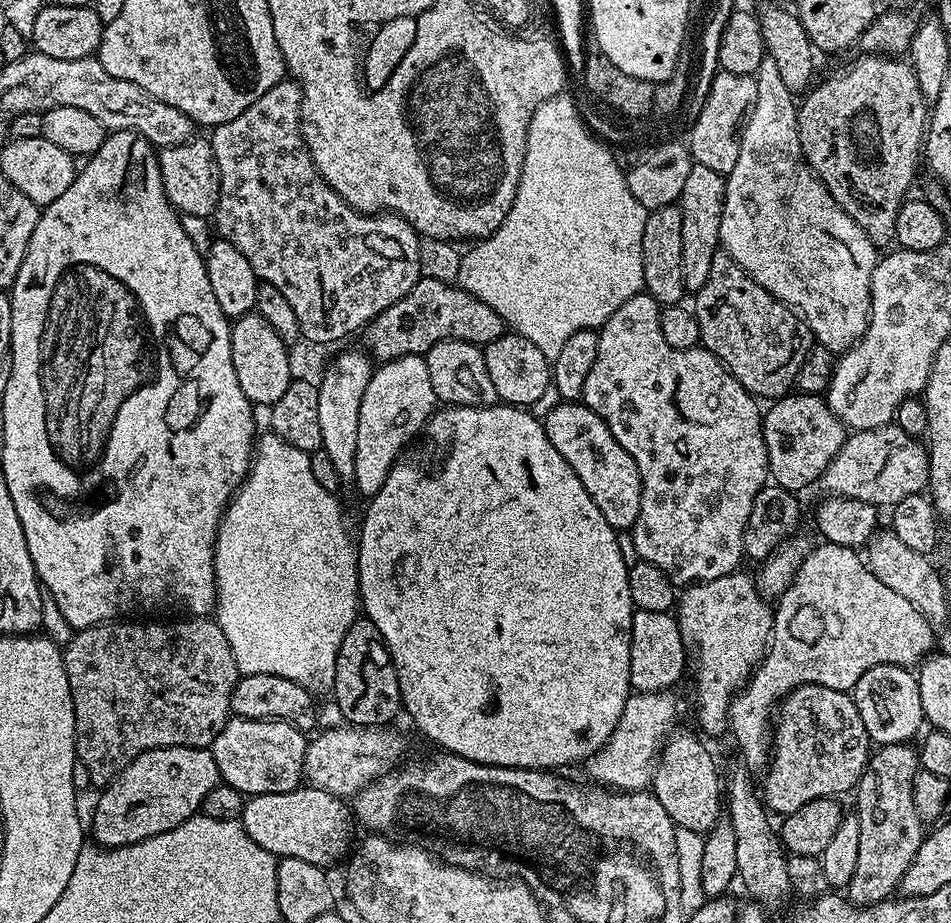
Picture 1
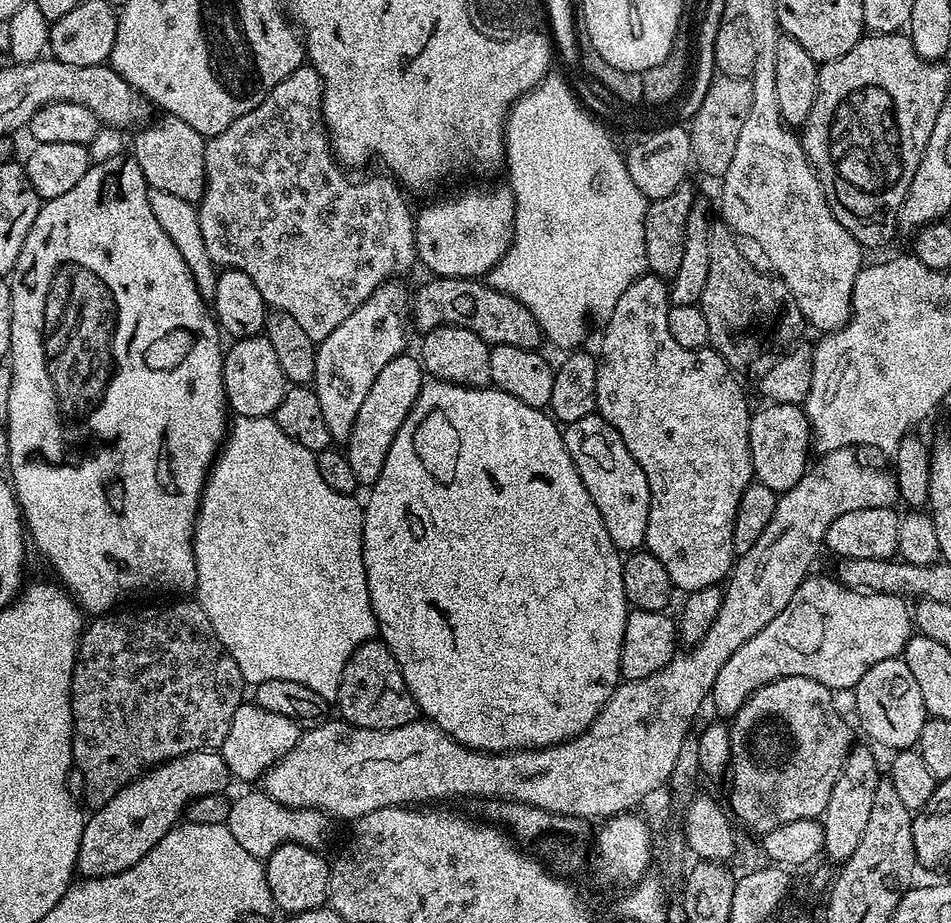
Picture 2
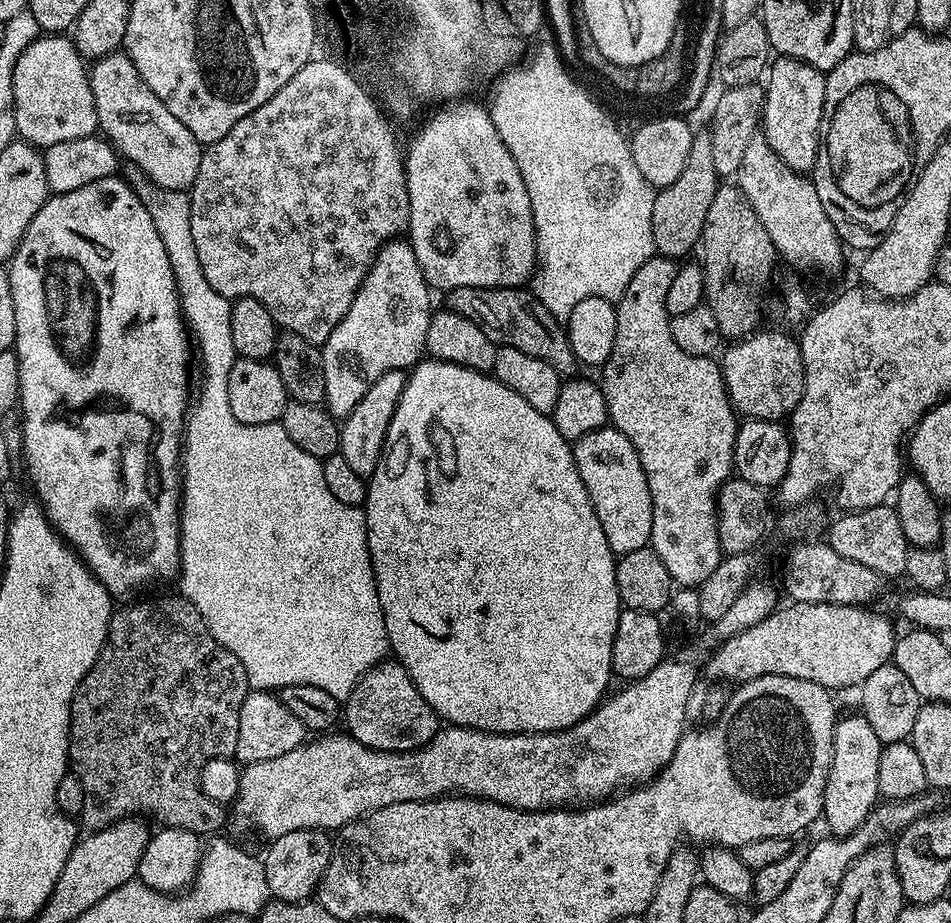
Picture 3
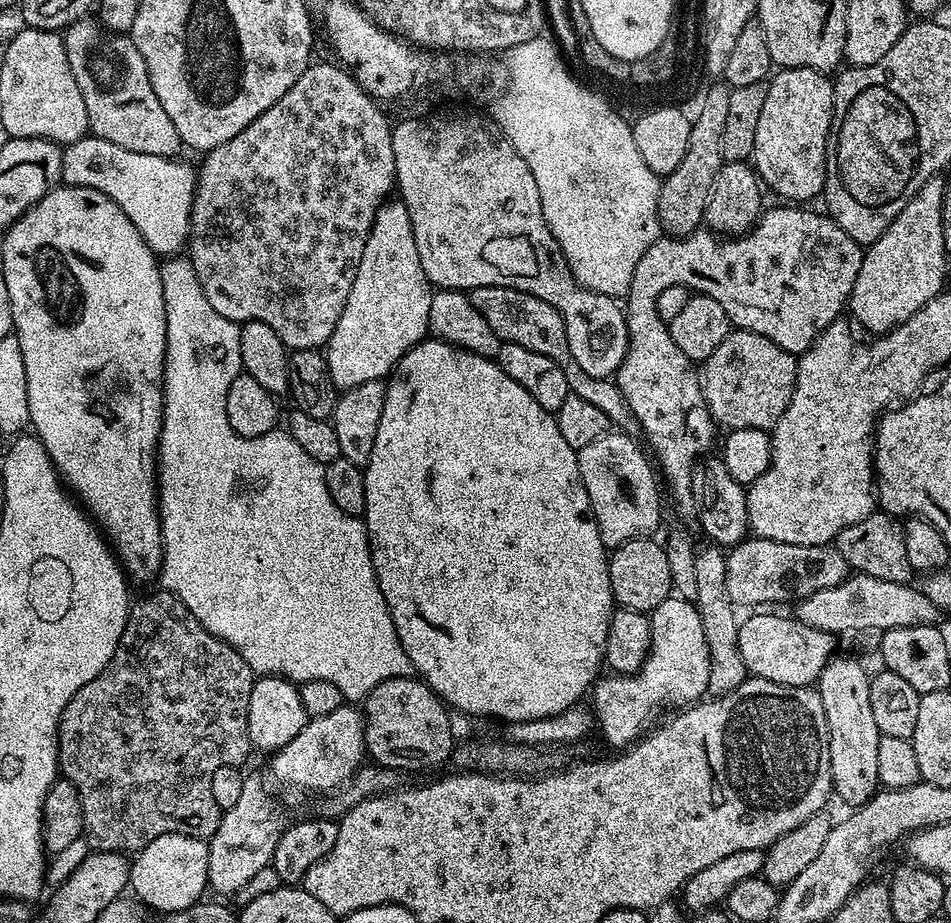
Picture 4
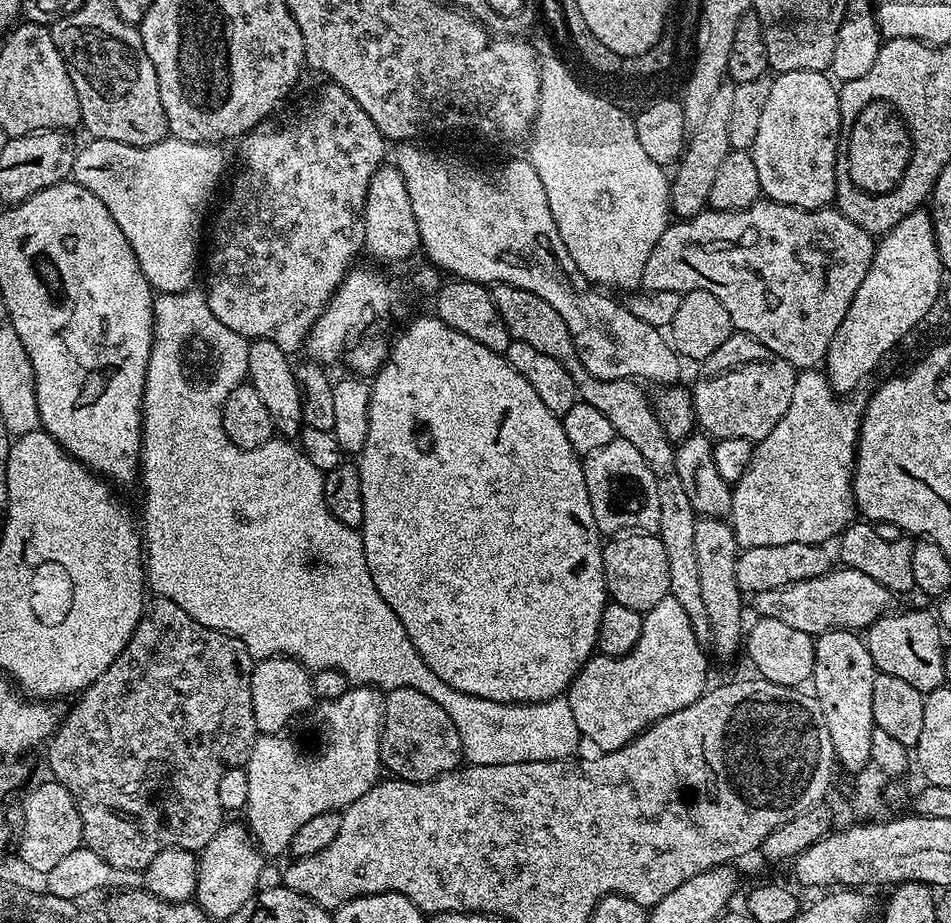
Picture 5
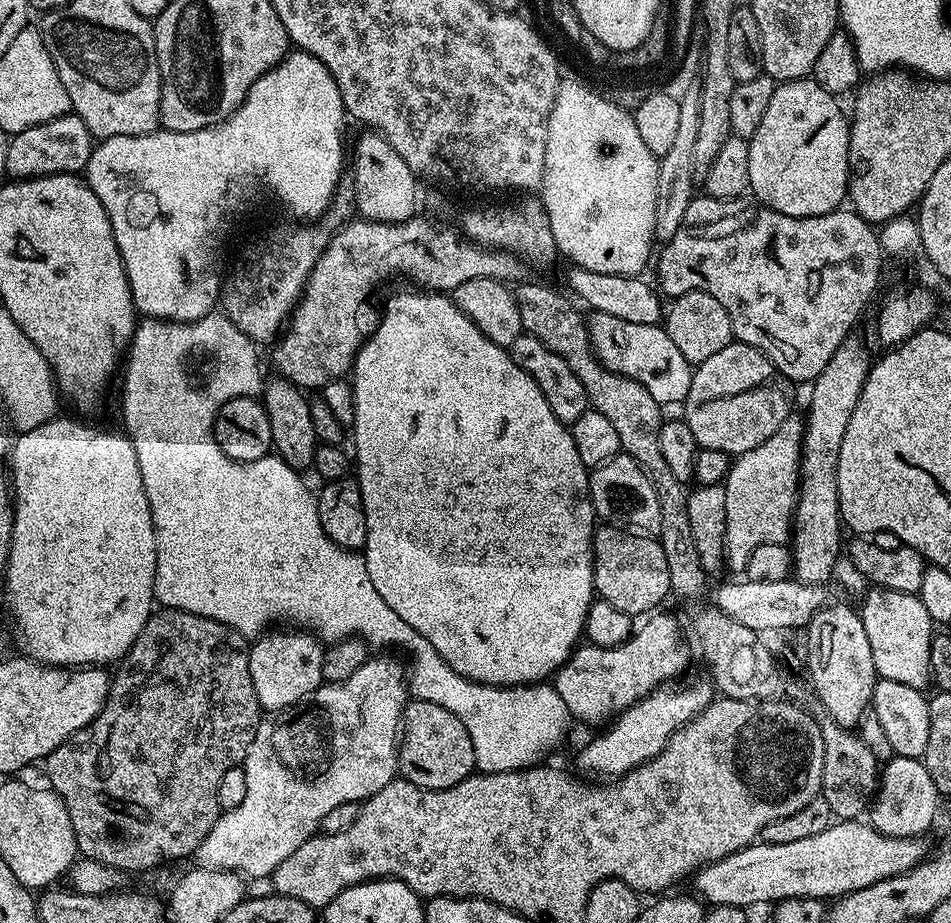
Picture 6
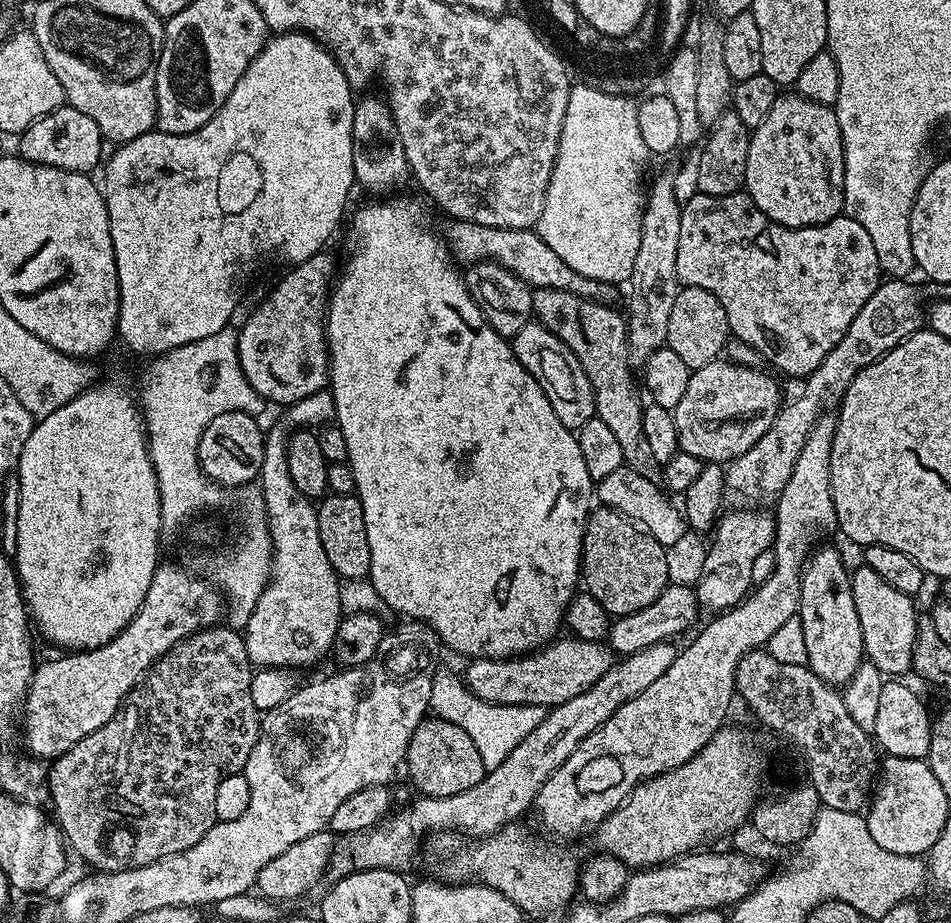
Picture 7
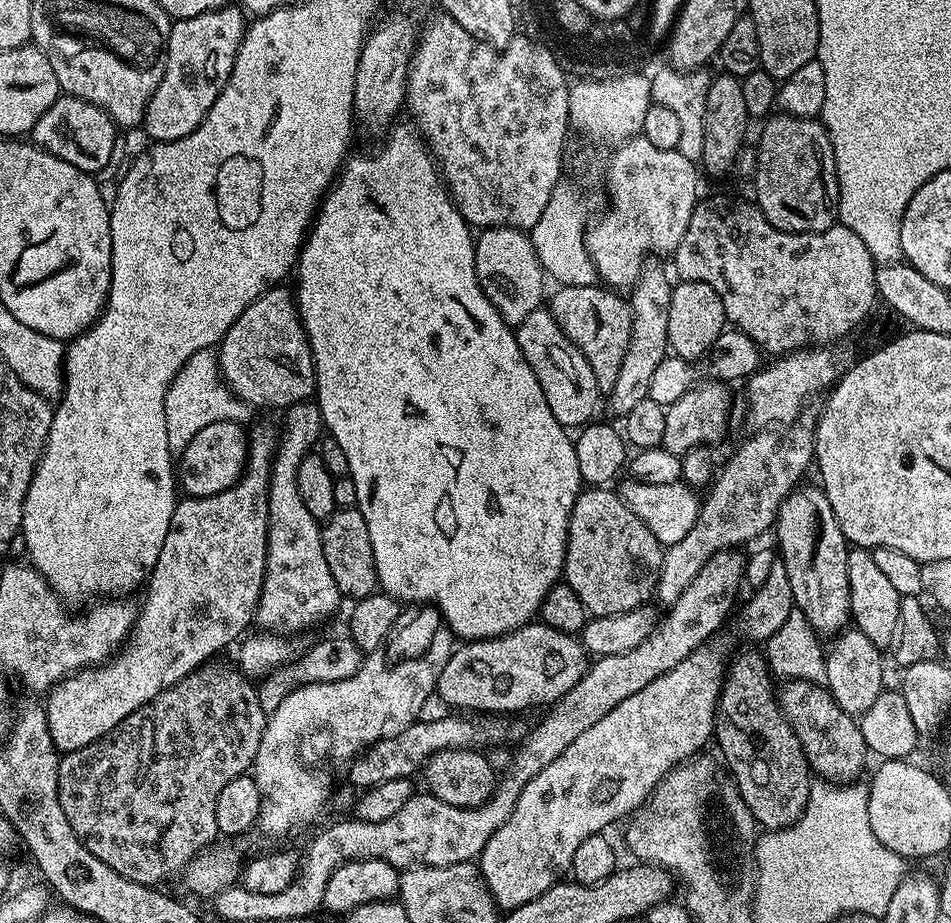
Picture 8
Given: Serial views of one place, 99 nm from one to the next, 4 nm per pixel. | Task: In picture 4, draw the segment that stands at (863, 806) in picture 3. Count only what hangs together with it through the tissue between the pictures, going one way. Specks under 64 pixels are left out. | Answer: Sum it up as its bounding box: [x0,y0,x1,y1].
[818,655,880,806]

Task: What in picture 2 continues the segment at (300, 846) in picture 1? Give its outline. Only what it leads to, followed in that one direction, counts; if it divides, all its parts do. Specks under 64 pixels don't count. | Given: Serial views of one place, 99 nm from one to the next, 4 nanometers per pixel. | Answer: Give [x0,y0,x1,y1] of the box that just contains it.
[226,790,328,860]

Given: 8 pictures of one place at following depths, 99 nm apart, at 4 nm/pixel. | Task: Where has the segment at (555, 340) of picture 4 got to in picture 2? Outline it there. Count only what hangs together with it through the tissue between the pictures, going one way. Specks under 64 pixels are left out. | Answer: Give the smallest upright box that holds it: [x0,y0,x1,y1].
[410,276,542,349]

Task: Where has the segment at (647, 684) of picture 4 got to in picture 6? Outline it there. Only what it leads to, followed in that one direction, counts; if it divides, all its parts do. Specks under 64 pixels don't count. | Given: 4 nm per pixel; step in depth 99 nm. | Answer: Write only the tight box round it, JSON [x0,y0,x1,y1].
[554,610,688,724]

